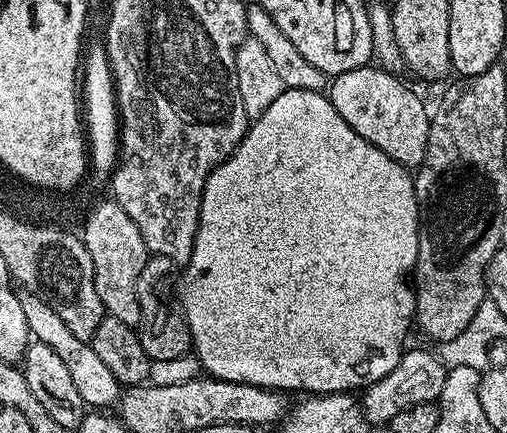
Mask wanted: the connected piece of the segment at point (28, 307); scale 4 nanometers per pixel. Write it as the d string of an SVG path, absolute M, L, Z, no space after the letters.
M23 291L19 293L19 302L32 338L45 343L45 347L53 347L53 352L65 362L65 368L73 378L73 383L77 386L84 406L95 411L110 410L107 408L110 405L112 408L121 396L121 386L113 375L113 371L109 371L109 367L101 363L97 351L93 351L90 343L77 339L77 335L73 335L73 331L65 327L61 315L57 315L57 311L53 311L53 307L49 307L49 303L45 303L41 297L35 297L32 293Z

